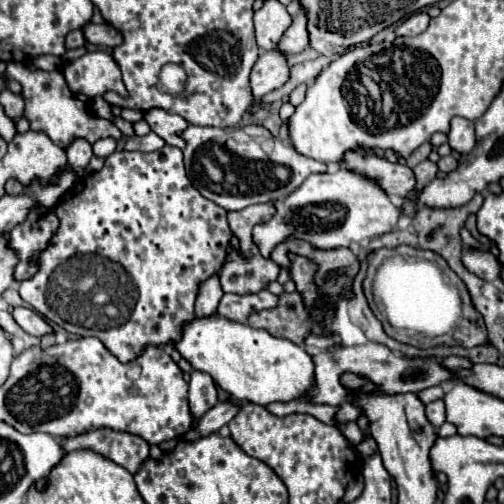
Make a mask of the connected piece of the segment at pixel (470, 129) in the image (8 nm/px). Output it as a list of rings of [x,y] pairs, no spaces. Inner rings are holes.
[[[455,117],[451,121],[449,145],[457,153],[469,153],[475,147],[475,123],[463,117]]]

